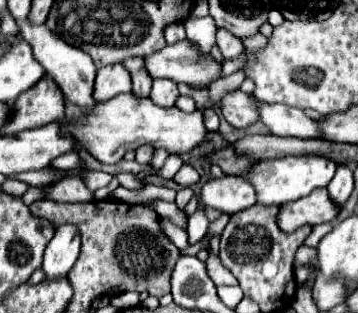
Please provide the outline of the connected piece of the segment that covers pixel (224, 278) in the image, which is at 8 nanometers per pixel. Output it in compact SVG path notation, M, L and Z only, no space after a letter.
M206 246L208 250L208 260L206 260L206 270L208 270L208 276L212 278L214 284L238 284L236 278L220 264L220 258L218 254L214 254L210 250L210 246Z

